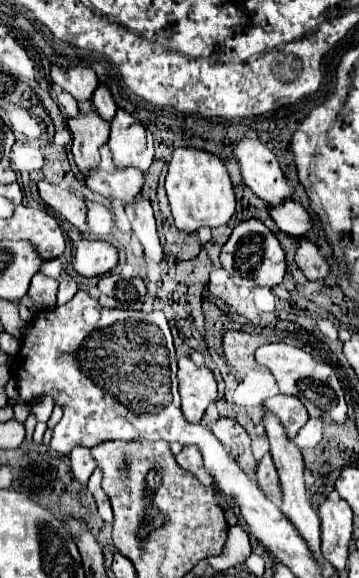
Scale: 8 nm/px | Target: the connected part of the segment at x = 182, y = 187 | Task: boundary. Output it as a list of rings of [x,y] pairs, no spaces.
[[[175,148],[169,162],[165,188],[175,226],[183,232],[195,232],[201,226],[215,228],[227,224],[235,214],[235,190],[227,166],[211,152],[197,148]]]

